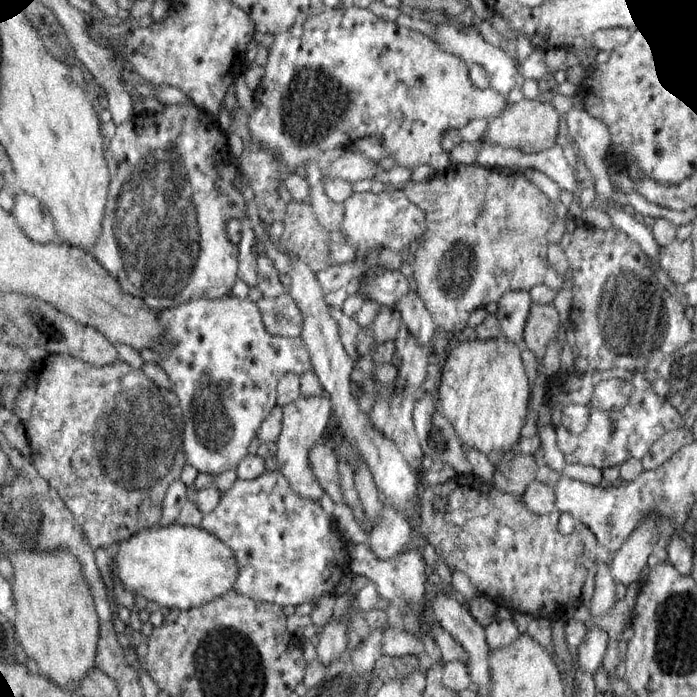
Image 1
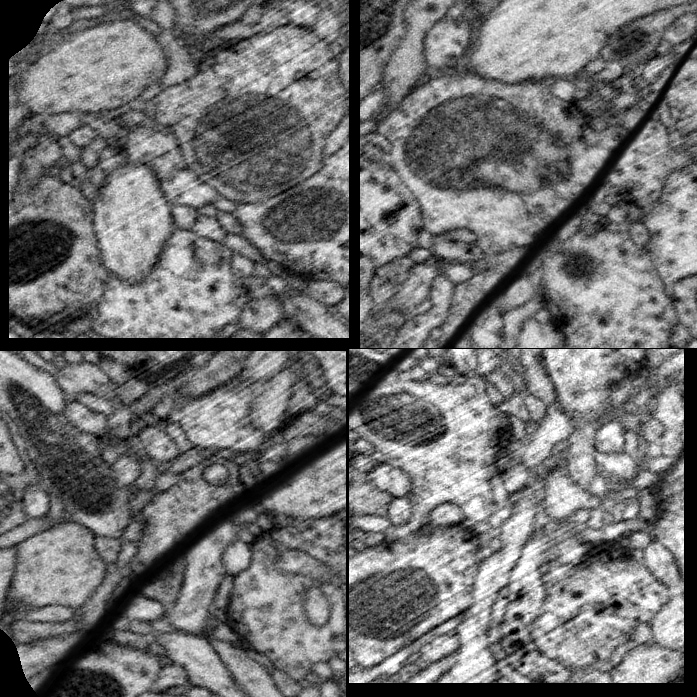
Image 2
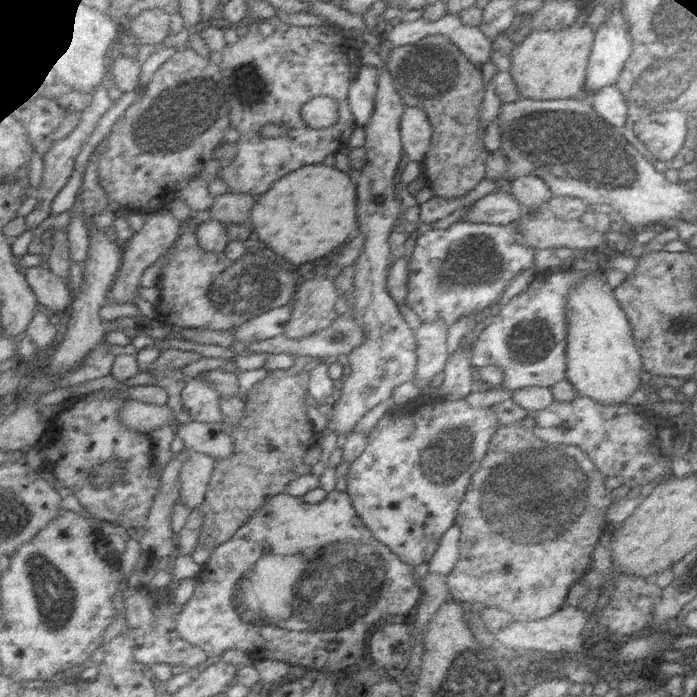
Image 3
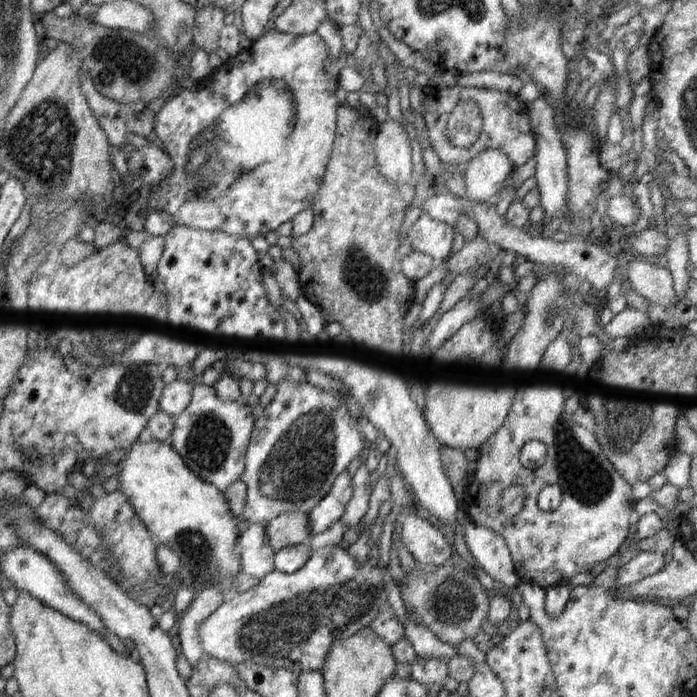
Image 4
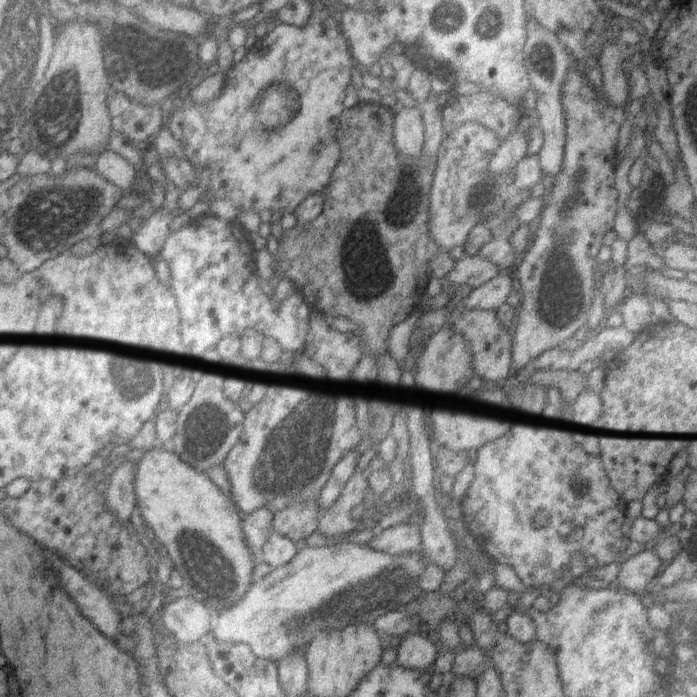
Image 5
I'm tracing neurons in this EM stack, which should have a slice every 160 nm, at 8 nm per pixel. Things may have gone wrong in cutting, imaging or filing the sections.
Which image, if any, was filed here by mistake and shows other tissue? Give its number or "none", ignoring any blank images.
none

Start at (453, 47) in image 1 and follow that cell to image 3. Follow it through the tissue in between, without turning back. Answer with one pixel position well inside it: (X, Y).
(19, 306)

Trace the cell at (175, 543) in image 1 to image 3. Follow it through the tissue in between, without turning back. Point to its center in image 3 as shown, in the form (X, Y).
(603, 362)

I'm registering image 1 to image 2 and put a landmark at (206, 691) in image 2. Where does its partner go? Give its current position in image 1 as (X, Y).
(683, 513)

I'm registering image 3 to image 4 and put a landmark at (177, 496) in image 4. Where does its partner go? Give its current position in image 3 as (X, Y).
(586, 321)

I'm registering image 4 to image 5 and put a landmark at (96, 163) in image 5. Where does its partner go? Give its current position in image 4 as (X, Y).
(88, 175)

